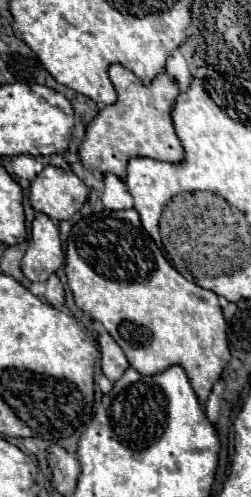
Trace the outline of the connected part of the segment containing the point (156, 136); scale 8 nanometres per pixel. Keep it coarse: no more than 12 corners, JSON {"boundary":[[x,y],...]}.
{"boundary":[[109,68],[117,102],[87,126],[79,158],[97,174],[127,176],[147,156],[181,162],[167,74],[145,86]]}

